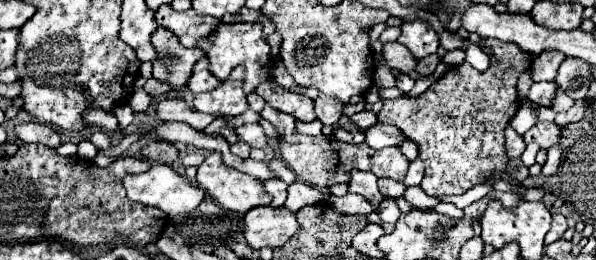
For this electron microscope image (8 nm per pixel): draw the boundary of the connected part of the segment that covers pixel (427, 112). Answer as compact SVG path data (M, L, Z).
M482 39L490 49L490 67L480 73L468 61L450 67L426 93L418 97L384 99L378 121L396 125L408 139L420 147L424 161L424 179L420 187L432 195L460 195L478 183L486 183L494 173L506 171L508 157L504 151L504 129L520 107L516 93L518 75L530 69L530 53L518 45Z

